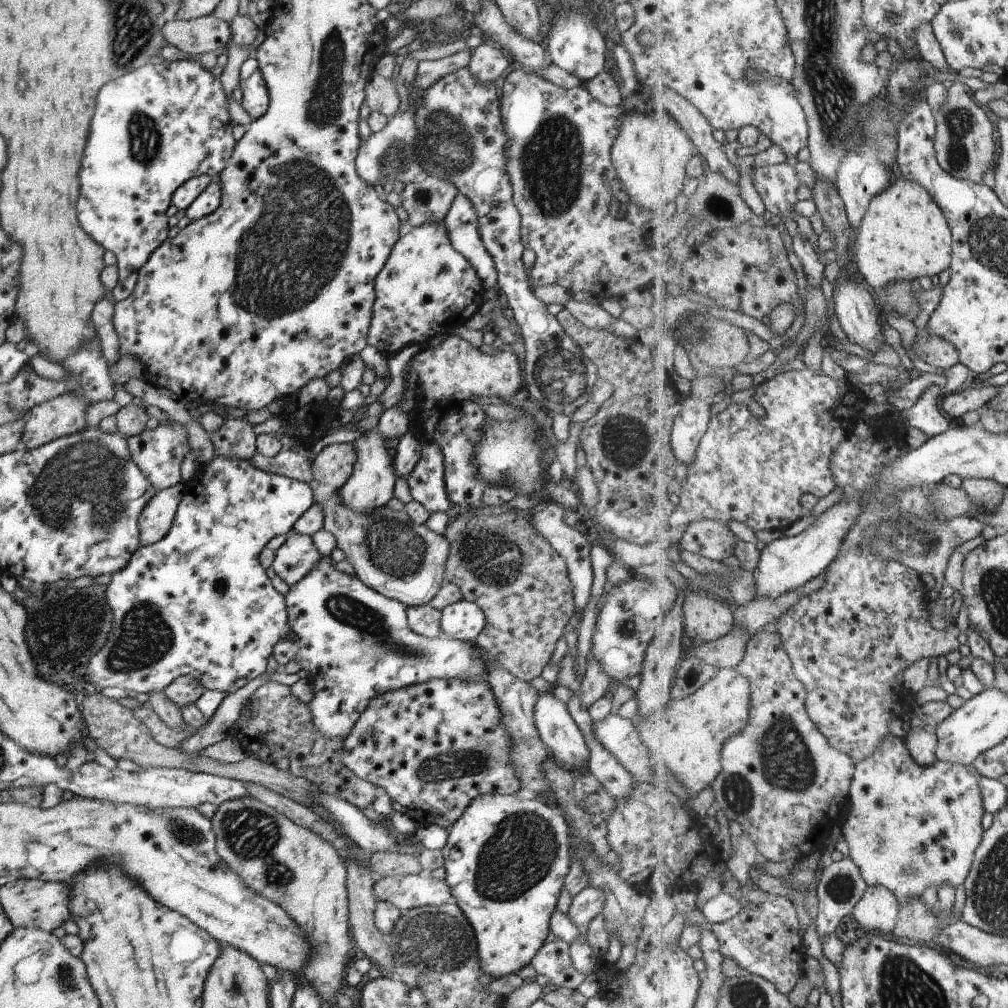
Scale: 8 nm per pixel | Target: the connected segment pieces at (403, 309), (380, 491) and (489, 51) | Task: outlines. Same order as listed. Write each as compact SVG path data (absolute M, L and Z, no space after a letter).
M443 221L412 228L395 241L383 268L375 277L366 344L376 348L385 357L391 357L408 344L425 344L435 336L448 335L453 332L453 328L463 326L475 312L479 312L484 301L482 291L481 281L470 262L449 243Z
M374 429L360 433L363 436L353 441L356 459L349 478L336 489L340 502L353 512L369 514L384 507L392 497L392 488L396 476L392 469L392 445L382 440L382 436Z
M491 43L481 44L470 51L468 71L483 84L493 83L507 68L507 58L500 48Z

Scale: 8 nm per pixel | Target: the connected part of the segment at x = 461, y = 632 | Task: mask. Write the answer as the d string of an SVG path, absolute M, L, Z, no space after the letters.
M462 598L440 610L441 635L452 639L473 642L485 623L481 609Z

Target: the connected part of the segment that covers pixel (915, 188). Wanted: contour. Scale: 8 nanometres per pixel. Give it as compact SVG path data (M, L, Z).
M905 175L895 178L889 187L875 196L856 234L852 250L854 269L875 290L882 291L882 288L889 287L891 283L941 274L949 271L952 263L953 237L950 220L927 188Z

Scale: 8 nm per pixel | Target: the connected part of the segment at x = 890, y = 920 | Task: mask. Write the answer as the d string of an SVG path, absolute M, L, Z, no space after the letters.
M868 886L862 899L853 909L860 931L891 932L899 922L900 902L887 887Z

